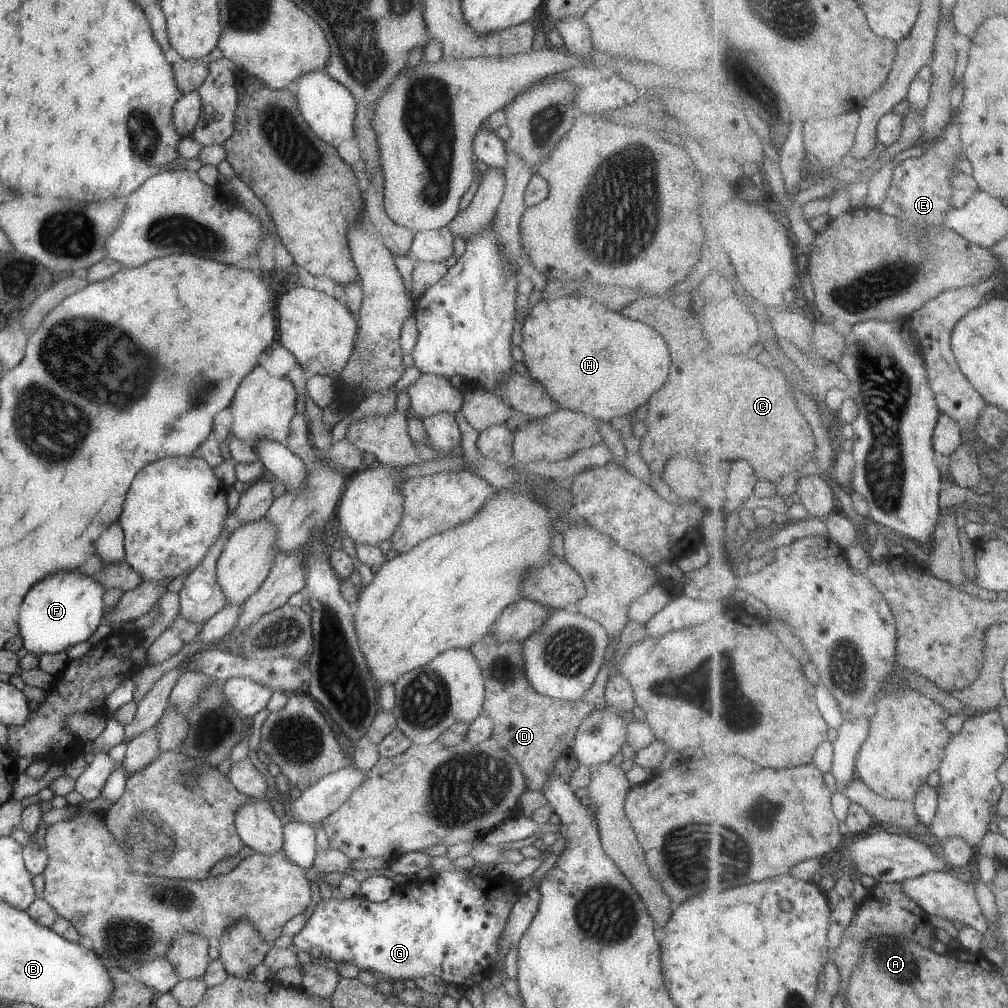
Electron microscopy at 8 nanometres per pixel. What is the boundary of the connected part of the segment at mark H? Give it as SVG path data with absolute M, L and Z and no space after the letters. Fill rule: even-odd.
M561 296L553 300L532 300L529 315L524 317L521 326L521 335L519 348L528 377L541 384L549 398L559 404L559 409L581 412L605 422L615 416L632 416L635 408L647 403L649 396L659 390L667 378L669 352L663 338L653 328L609 312L589 298Z

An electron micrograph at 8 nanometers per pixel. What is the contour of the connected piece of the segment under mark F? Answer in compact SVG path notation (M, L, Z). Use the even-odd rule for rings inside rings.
M77 571L49 574L33 584L19 606L19 614L23 616L17 620L16 631L22 640L22 649L38 657L65 652L68 647L86 641L104 622L104 592L101 584L95 584L93 578L77 574Z

